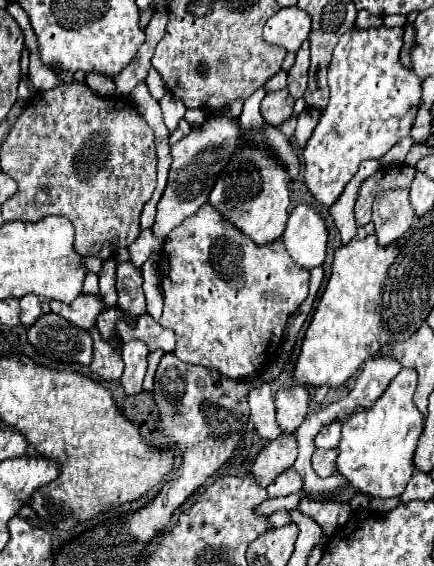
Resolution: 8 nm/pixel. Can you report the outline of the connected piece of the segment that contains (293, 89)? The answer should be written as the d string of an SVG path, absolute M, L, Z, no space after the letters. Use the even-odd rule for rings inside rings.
M304 41L300 51L296 53L296 63L288 71L288 91L294 99L302 97L306 91L308 67L310 67L310 51L308 51L308 41Z

